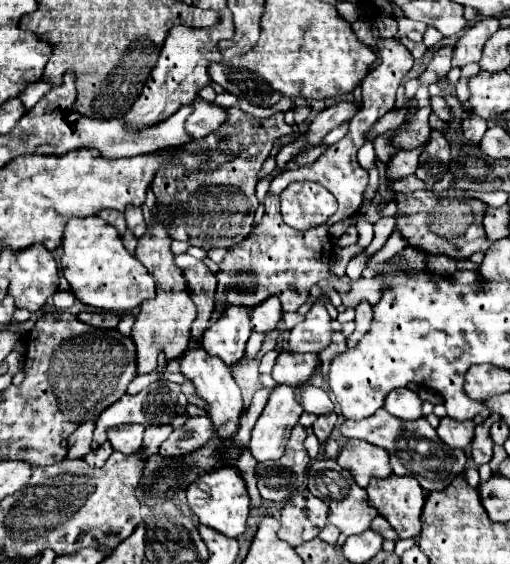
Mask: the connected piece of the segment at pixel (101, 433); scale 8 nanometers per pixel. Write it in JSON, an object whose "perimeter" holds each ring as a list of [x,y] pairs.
{"perimeter":[[[152,382],[150,388],[138,392],[136,396],[124,396],[120,400],[116,400],[110,408],[106,408],[98,420],[96,420],[96,428],[94,428],[94,442],[92,448],[98,448],[100,444],[104,444],[108,440],[108,430],[124,426],[124,424],[144,424],[144,426],[152,426],[152,424],[160,424],[166,422],[168,418],[172,418],[176,414],[176,402],[180,396],[180,384],[176,382]]]}

